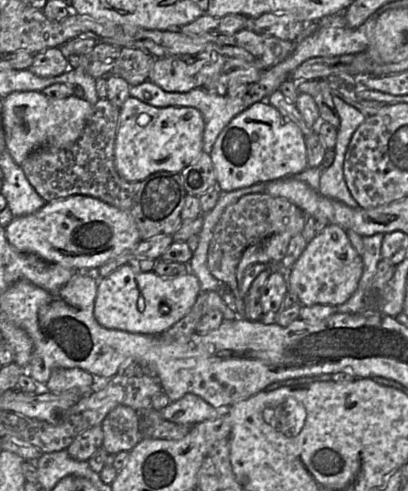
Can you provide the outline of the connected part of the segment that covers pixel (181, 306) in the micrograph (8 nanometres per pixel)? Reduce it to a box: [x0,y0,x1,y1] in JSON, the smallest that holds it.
[94,264,201,335]

